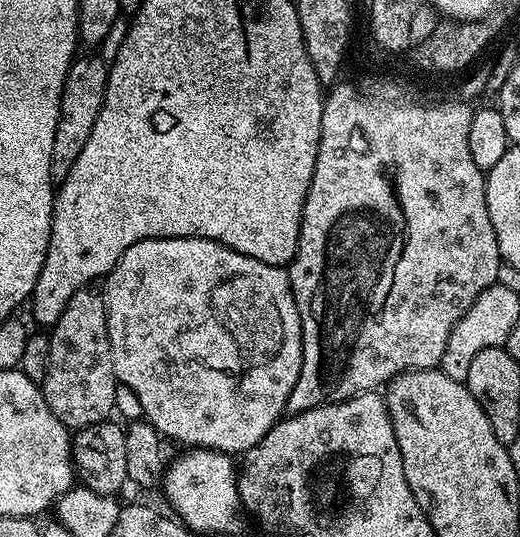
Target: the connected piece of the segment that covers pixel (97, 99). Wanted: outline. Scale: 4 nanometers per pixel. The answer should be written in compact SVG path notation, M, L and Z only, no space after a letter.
M97 54L75 58L71 63L60 101L60 117L56 125L56 137L52 137L52 161L50 162L50 178L61 181L68 177L72 165L76 165L76 157L84 149L88 137L92 134L92 125L96 125L96 117L104 105L104 93L110 76L108 65Z

